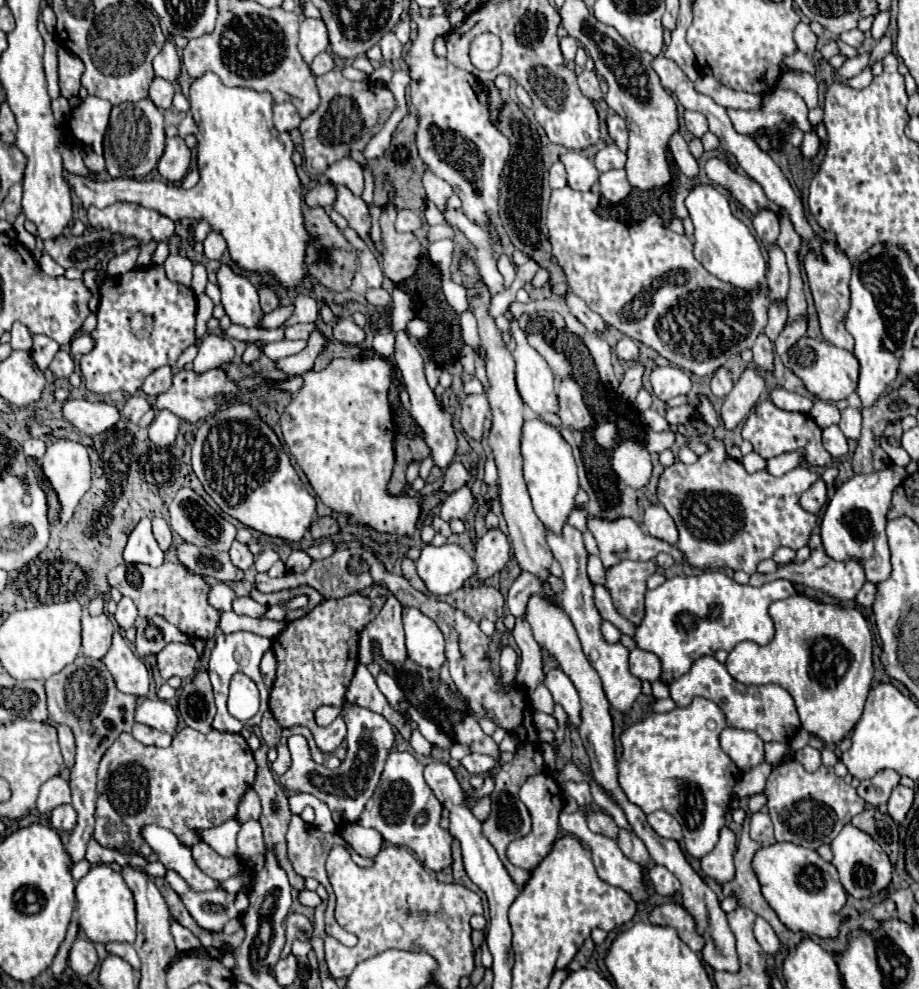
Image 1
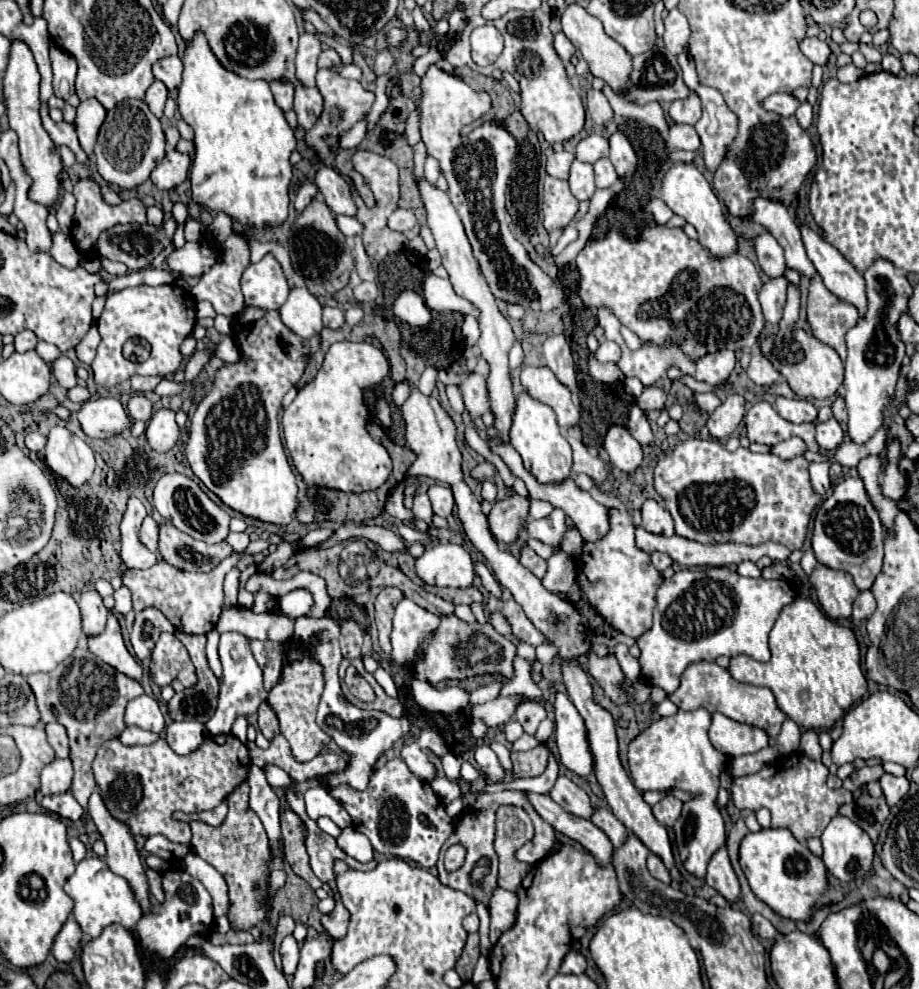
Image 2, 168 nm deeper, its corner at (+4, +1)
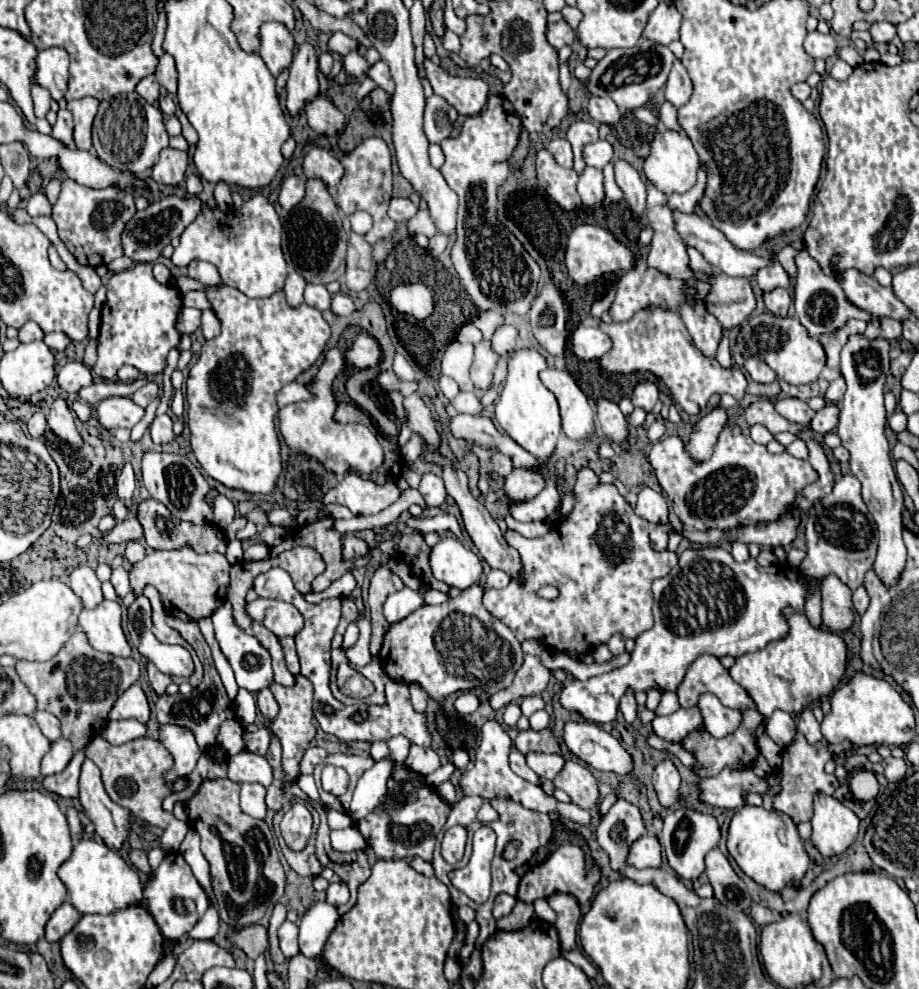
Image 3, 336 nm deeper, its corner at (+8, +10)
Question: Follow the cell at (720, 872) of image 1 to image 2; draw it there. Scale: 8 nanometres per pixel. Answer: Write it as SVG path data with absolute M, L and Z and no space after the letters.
M720 848L710 860L706 884L712 886L716 892L720 892L730 904L740 898L740 884L738 884L734 870L732 870L728 852L724 848Z

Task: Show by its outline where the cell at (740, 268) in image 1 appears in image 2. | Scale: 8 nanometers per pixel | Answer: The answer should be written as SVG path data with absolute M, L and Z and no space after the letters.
M676 164L664 174L662 200L672 208L674 214L682 216L688 224L692 224L698 230L698 240L714 256L728 256L728 254L736 252L736 236L724 218L722 204L718 202L712 186L704 178L704 174L694 164Z

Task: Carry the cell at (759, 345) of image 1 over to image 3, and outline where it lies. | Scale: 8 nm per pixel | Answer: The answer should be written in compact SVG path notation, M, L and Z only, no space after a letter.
M748 357L746 363L744 363L744 369L748 371L748 375L758 381L758 383L772 383L776 379L776 373L760 359L754 359L754 357Z

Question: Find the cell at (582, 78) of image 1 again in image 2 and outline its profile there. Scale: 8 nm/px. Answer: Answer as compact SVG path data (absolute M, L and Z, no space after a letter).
M588 90L586 108L596 126L602 126L614 118L614 112L612 112L606 96L602 94L602 90Z

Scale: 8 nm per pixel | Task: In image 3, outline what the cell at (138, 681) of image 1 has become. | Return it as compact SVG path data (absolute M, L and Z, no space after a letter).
M102 601L94 611L82 609L78 625L94 649L116 657L130 657L130 645L120 627L120 613L118 601Z

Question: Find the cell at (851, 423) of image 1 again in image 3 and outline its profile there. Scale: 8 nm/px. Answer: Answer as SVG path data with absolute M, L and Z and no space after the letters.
M838 377L836 381L832 381L832 383L830 383L830 387L828 387L828 391L826 391L824 399L826 399L826 401L830 401L830 403L840 403L840 401L842 401L842 397L844 397L844 391L846 391L844 379L842 379L842 377Z

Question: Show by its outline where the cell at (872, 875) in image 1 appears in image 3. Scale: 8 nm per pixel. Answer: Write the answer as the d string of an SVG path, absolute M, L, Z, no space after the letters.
M818 793L814 797L812 843L824 857L842 855L856 841L860 819L838 799Z

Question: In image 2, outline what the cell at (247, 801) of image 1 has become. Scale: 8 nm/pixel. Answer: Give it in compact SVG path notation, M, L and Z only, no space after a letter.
M242 782L230 796L228 796L228 816L220 826L208 826L200 820L190 822L192 828L192 848L198 856L202 856L206 862L210 862L226 880L228 892L230 892L230 910L228 910L228 920L234 930L250 930L254 926L260 926L266 918L266 904L264 900L268 898L268 862L270 862L270 842L266 838L264 826L260 818L250 810L248 806L248 782Z

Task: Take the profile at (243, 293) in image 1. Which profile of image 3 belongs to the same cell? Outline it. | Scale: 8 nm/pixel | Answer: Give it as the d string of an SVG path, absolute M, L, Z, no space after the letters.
M192 261L188 265L188 277L200 281L204 287L220 287L222 285L220 271L216 269L216 265L206 263L206 261Z

